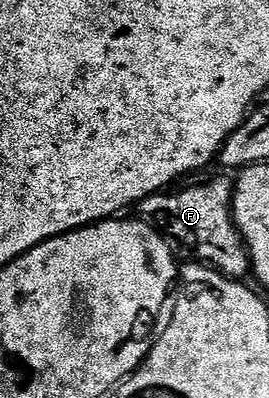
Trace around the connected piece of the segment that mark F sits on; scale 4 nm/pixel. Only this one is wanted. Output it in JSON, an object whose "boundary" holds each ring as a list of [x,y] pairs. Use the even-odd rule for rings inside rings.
{"boundary":[[[232,177],[213,178],[210,182],[201,182],[198,186],[185,186],[182,190],[152,194],[139,204],[140,217],[150,226],[160,230],[166,242],[174,247],[182,246],[193,250],[198,263],[204,264],[226,278],[244,279],[250,273],[249,252],[245,249],[236,226],[233,224],[233,188]]]}

